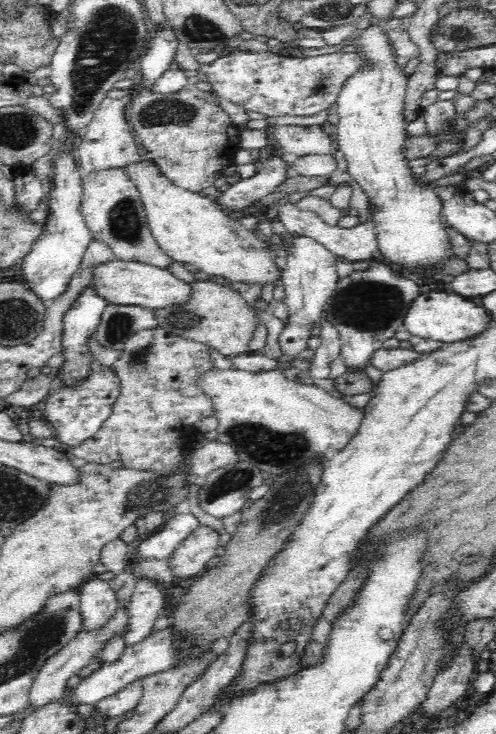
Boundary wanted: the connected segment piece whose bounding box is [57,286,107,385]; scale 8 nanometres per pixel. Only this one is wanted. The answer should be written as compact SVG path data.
M91 287L84 288L84 295L74 303L74 306L66 312L64 317L64 338L62 340L62 355L64 362L58 370L57 376L62 385L71 385L74 382L78 382L89 370L92 363L92 352L88 347L88 338L93 338L95 328L100 322L102 311L106 308L106 301L102 301L102 298L96 296Z

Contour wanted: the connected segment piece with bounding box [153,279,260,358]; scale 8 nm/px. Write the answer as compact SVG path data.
M196 279L189 287L191 294L186 302L153 309L157 326L176 336L202 342L228 358L233 354L251 352L249 342L260 320L240 292L210 279Z

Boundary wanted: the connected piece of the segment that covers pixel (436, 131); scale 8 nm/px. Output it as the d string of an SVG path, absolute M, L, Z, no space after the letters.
M457 98L437 100L433 104L422 108L426 123L426 132L430 138L436 140L434 150L428 154L430 160L444 159L460 154L466 148L466 132L458 133L452 120L456 118Z

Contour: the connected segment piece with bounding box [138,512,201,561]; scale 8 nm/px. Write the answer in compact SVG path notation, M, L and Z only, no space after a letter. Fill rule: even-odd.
M174 514L164 526L154 534L149 534L138 546L138 559L150 558L156 561L168 560L181 542L200 527L198 518L186 514Z

